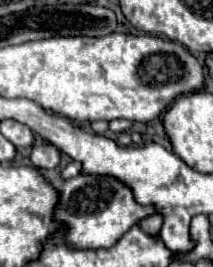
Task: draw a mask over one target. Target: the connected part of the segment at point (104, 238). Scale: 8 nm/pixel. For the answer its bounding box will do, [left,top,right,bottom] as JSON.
[48,174,156,250]

